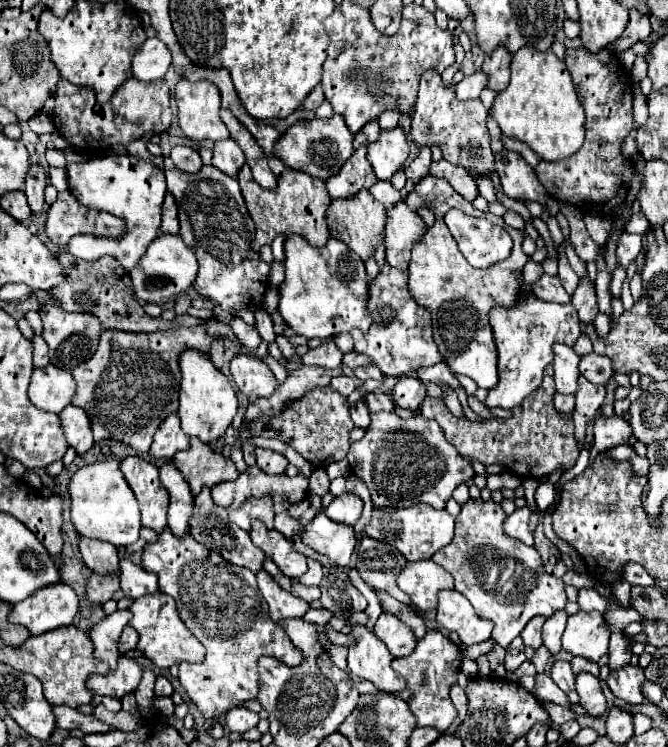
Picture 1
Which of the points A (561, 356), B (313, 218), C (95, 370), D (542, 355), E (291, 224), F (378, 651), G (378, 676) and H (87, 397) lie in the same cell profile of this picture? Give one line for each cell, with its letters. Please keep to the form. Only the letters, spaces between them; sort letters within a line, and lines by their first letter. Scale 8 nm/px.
A
B E
C H
D
F G

